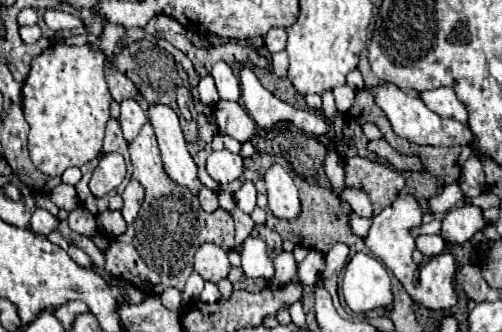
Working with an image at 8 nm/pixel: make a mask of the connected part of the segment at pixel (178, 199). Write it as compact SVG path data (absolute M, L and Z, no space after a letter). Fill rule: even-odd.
M149 123L143 125L139 139L129 145L129 153L135 167L133 179L137 179L145 189L139 217L133 223L133 247L139 253L143 265L105 265L105 269L113 277L129 281L145 295L161 295L167 287L183 291L187 277L193 273L193 255L203 243L215 243L225 251L233 249L233 217L223 209L217 209L215 213L205 213L195 195L191 195L185 187L179 187L167 177L167 173L163 171L153 127Z

